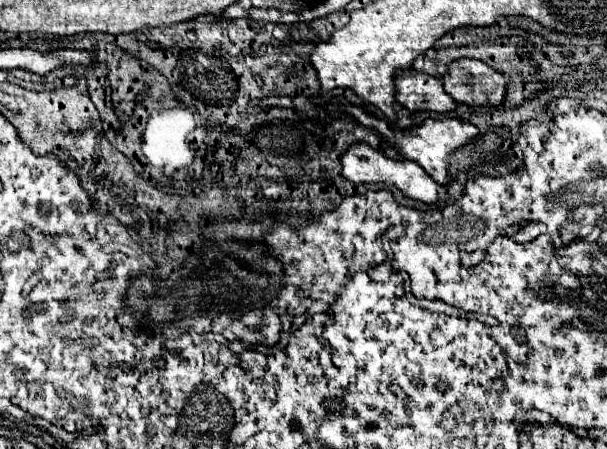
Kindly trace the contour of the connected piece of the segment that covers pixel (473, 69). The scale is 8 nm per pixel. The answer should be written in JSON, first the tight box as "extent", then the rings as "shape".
{"extent":[442,58,506,108],"shape":[[[460,58],[442,76],[444,90],[466,106],[496,108],[506,98],[506,78],[480,60]]]}

